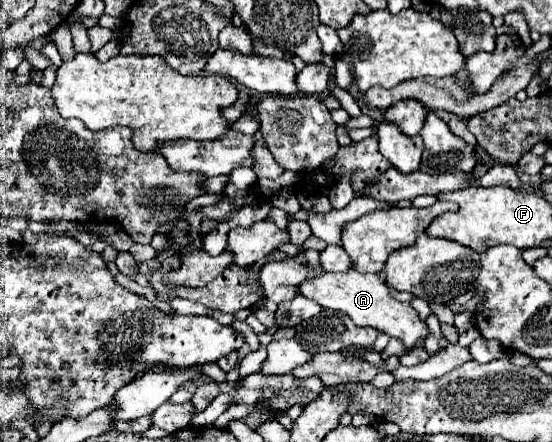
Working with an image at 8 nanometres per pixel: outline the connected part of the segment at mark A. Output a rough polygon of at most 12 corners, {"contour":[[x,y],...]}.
{"contour":[[324,271],[298,285],[322,307],[344,311],[412,347],[428,335],[410,303],[378,273]]}

